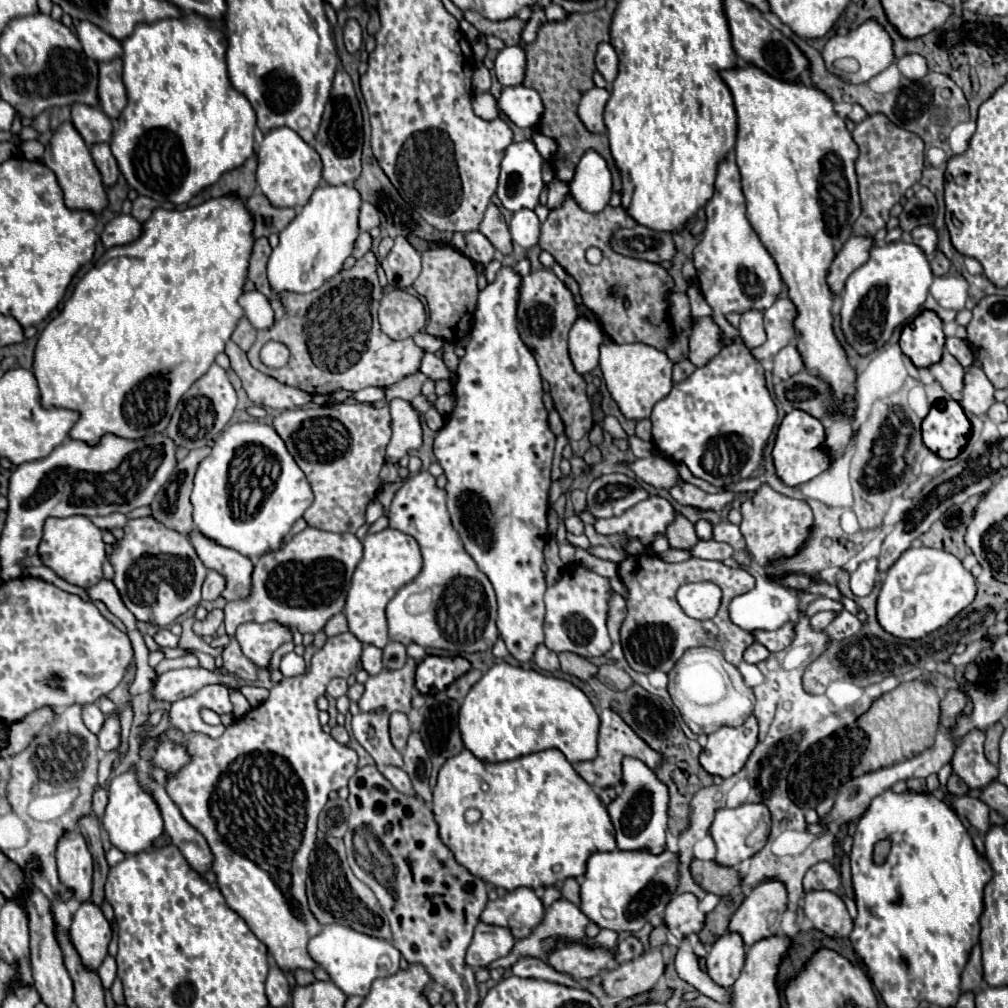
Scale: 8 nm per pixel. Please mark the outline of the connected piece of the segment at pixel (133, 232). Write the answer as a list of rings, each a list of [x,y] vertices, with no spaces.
[[[118,215],[110,223],[106,223],[100,239],[102,239],[102,245],[110,249],[138,239],[140,233],[142,233],[142,225],[132,215]]]

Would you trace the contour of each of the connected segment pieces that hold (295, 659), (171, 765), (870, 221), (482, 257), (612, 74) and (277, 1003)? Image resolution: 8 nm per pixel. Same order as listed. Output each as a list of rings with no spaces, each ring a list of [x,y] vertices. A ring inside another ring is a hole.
[[[288,653],[282,663],[280,663],[280,669],[284,675],[288,677],[296,677],[296,675],[304,675],[306,673],[306,661],[304,657],[296,655],[296,653]]]
[[[164,741],[158,747],[158,751],[156,751],[154,759],[152,759],[152,765],[160,767],[162,771],[178,771],[188,761],[190,761],[190,757],[188,757],[188,753],[186,753],[184,747],[176,745],[172,741]]]
[[[882,113],[868,115],[864,121],[860,121],[854,127],[852,137],[860,149],[856,175],[862,199],[862,215],[854,223],[854,235],[874,235],[878,229],[886,227],[886,221],[890,219],[890,209],[900,201],[906,189],[920,181],[924,167],[924,143],[916,133],[894,125]]]
[[[470,231],[466,233],[466,255],[476,263],[486,265],[494,259],[494,247],[480,231]]]
[[[610,43],[598,45],[596,69],[604,75],[608,85],[616,79],[616,75],[618,75],[618,55],[616,55],[616,51],[614,51],[614,47]]]
[[[276,965],[270,967],[266,979],[266,997],[268,997],[268,1007],[284,1007],[290,999],[290,985],[286,973]]]

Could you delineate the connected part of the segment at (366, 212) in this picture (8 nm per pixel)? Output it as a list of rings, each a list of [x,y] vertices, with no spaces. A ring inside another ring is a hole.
[[[364,201],[360,207],[360,229],[370,231],[372,227],[378,227],[378,211],[374,205]]]

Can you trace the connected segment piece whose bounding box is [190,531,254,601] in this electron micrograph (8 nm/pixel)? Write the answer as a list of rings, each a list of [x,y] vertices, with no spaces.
[[[194,531],[190,535],[190,541],[204,563],[206,569],[218,571],[226,579],[226,589],[222,593],[224,599],[236,601],[250,595],[252,589],[252,561],[244,555],[240,555],[234,549],[226,549],[222,545],[216,545],[214,541],[206,539],[200,531]]]

